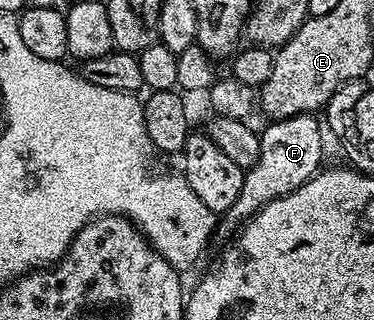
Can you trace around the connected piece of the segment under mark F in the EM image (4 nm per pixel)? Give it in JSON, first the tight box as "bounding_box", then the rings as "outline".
{"bounding_box":[219,114,322,235],"outline":[[[296,114],[290,118],[278,118],[270,121],[269,127],[259,134],[257,161],[245,170],[243,188],[239,200],[231,204],[219,222],[219,230],[232,235],[242,224],[259,213],[268,202],[290,194],[299,188],[308,178],[322,169],[321,163],[321,126],[322,123],[311,114]]]}

